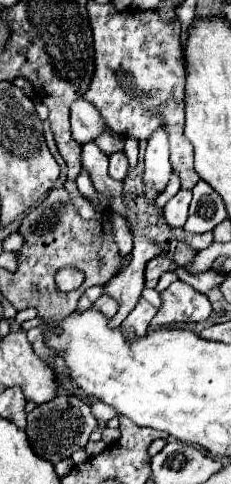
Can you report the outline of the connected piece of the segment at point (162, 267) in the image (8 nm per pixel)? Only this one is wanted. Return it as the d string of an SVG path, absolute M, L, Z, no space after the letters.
M155 257L155 259L151 259L151 263L147 263L147 271L145 271L145 287L155 287L163 273L175 271L175 269L177 269L177 265L169 257Z

